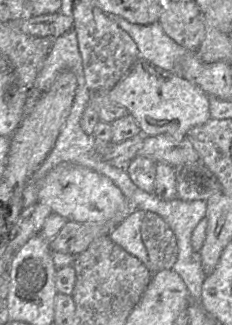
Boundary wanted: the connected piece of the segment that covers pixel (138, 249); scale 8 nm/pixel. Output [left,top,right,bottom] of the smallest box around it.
[109,210,151,271]

